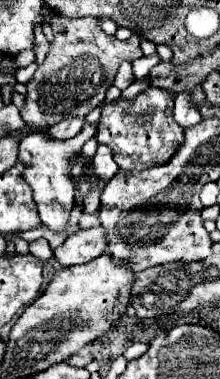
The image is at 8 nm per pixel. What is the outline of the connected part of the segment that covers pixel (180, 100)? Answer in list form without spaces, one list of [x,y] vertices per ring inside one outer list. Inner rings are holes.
[[[177,95],[175,97],[175,121],[187,129],[187,127],[195,127],[197,123],[201,123],[201,115],[197,111],[195,105],[187,103],[185,95]]]

